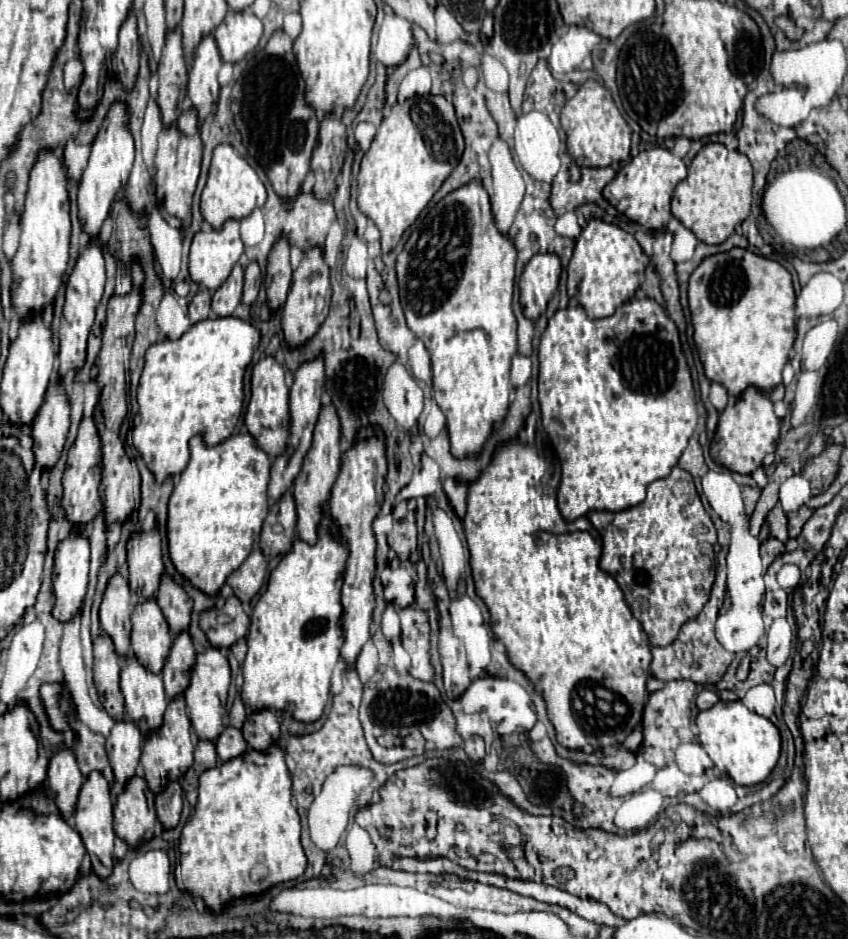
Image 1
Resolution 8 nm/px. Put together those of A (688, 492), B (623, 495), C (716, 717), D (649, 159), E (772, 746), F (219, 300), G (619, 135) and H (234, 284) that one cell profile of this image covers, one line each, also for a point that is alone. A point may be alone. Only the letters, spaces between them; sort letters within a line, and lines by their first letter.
A
B
C E
D
F H
G

